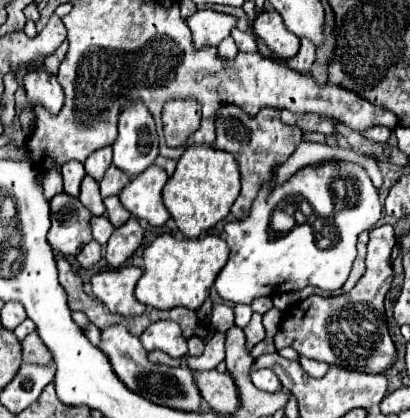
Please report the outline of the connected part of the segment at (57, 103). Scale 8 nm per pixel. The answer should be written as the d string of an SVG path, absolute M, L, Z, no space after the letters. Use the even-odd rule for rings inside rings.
M44 69L30 71L24 77L24 87L26 87L28 101L36 105L44 105L52 115L56 115L62 109L64 93L56 81L56 75L46 73Z

